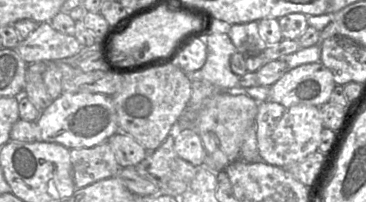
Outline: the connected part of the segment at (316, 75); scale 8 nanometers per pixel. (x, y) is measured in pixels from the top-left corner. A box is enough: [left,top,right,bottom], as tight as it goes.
[269,62,336,106]

